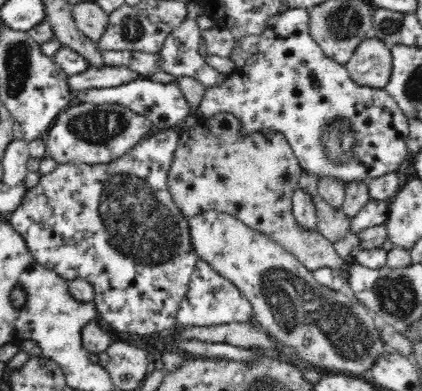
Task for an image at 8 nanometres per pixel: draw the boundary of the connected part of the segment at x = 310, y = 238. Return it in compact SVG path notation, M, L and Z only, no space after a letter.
M218 113L209 119L198 118L198 124L198 127L179 134L178 149L175 150L168 174L170 195L182 214L192 217L208 210L228 213L284 247L308 271L313 272L320 268L340 269L346 287L349 280L347 272L349 264L335 251L333 242L317 230L308 230L300 226L293 215L291 204L293 191L299 186L303 170L286 136L276 131L264 130L256 131L256 134L250 134L248 138L241 138L240 119L228 113Z

